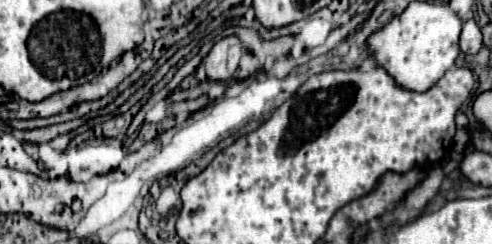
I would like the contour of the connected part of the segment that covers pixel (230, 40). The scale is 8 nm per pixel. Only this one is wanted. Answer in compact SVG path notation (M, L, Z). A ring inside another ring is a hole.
M226 36L212 46L208 56L204 58L206 76L212 82L226 82L234 76L240 56L244 54L244 46L236 36Z

